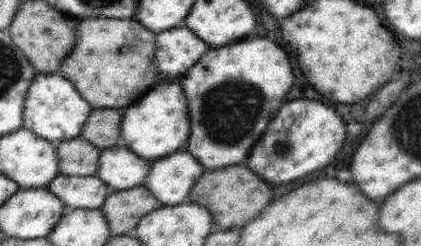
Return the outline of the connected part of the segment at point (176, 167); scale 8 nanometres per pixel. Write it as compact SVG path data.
M182 149L151 161L143 185L162 206L173 206L186 200L190 187L204 172L196 159Z

